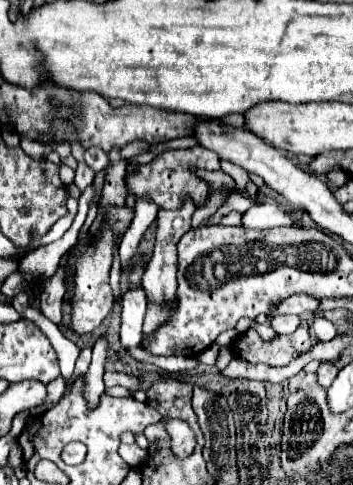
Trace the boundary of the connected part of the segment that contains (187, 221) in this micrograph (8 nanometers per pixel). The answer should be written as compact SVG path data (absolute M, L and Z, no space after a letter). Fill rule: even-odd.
M187 201L181 209L177 211L167 211L161 209L157 215L157 241L155 241L155 251L153 257L143 273L143 289L147 293L147 315L145 315L145 325L143 325L143 335L151 335L161 321L167 319L167 311L161 311L161 307L169 305L175 301L175 289L177 289L177 281L175 281L175 273L177 273L177 241L191 229L191 215L195 211L195 205L191 201Z

